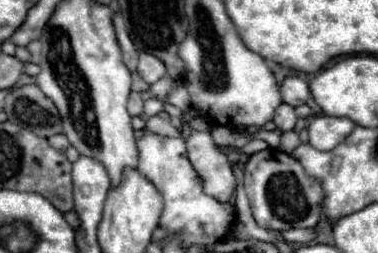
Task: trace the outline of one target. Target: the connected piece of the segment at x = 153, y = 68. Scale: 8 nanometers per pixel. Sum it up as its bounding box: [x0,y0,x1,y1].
[137,52,167,84]

